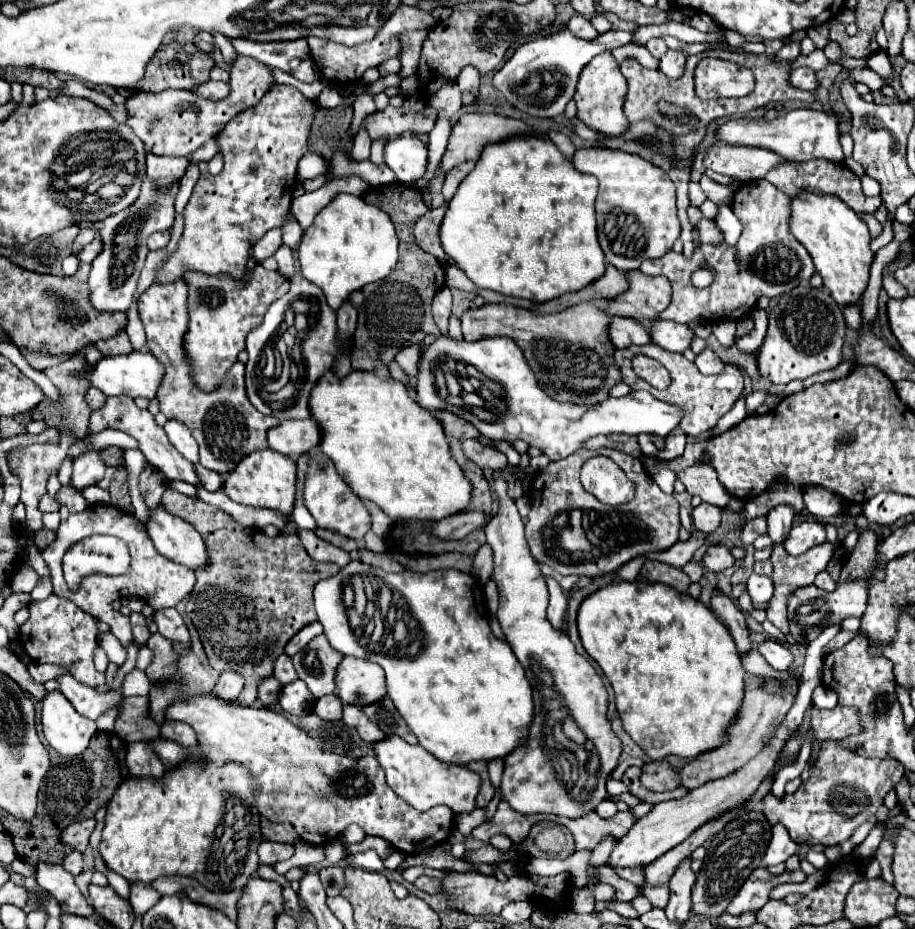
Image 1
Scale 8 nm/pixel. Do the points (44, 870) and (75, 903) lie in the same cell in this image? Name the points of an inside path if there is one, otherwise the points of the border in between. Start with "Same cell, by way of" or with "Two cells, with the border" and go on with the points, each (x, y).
Same cell, by way of (61, 878)

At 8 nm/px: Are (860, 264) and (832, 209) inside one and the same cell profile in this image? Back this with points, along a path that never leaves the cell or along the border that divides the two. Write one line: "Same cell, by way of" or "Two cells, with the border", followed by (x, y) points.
Same cell, by way of (838, 238)

